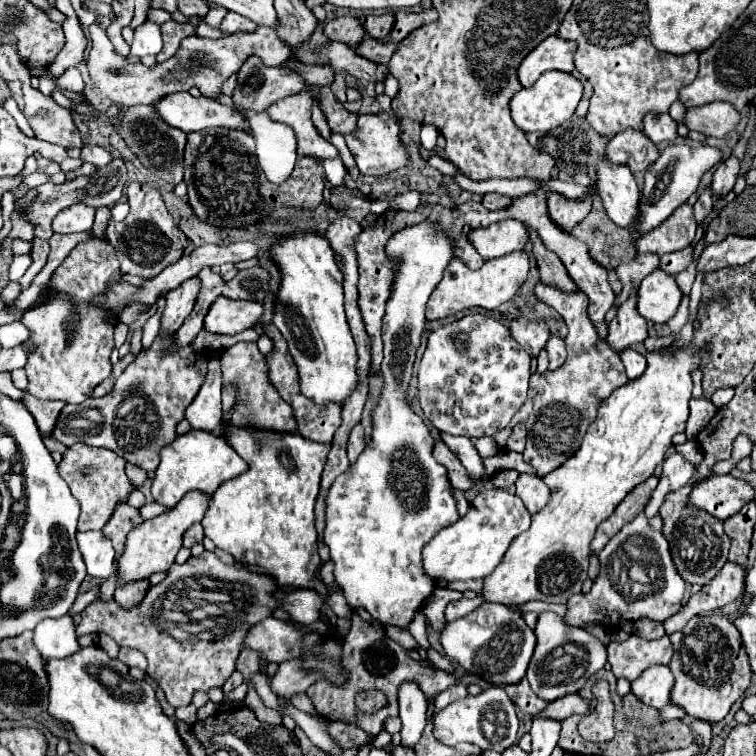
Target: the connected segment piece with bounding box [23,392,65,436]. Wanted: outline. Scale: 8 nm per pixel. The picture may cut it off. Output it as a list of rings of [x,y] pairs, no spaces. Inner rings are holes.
[[[25,392],[25,398],[23,398],[23,404],[33,414],[33,418],[37,422],[37,428],[43,434],[47,434],[47,436],[51,434],[61,408],[65,406],[65,402],[59,402],[59,400],[39,400],[35,396],[29,396],[27,392]]]

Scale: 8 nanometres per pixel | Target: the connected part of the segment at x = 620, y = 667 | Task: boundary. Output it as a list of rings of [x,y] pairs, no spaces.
[[[631,636],[627,642],[609,642],[607,652],[607,662],[611,664],[611,672],[615,674],[615,678],[627,678],[629,682],[633,682],[647,668],[655,664],[669,664],[673,646],[667,636],[651,642]]]

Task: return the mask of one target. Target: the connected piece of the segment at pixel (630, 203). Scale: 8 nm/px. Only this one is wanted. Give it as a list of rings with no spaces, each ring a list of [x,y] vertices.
[[[603,158],[597,168],[597,190],[611,222],[635,232],[639,220],[639,188],[629,168]]]

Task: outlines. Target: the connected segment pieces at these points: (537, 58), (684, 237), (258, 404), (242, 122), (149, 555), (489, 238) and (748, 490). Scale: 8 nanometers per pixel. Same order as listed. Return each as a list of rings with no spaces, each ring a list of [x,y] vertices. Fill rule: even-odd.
[[[557,36],[545,38],[537,48],[533,48],[533,52],[525,56],[525,60],[521,62],[521,68],[517,68],[519,84],[523,88],[529,88],[547,70],[571,72],[575,48],[577,46],[573,42],[567,42],[563,38],[557,38]]]
[[[683,204],[669,216],[663,224],[659,224],[653,232],[643,234],[637,238],[637,252],[653,252],[653,254],[667,254],[677,252],[689,246],[695,238],[697,222],[693,218],[693,208]]]
[[[239,342],[237,346],[223,350],[221,372],[223,372],[223,384],[235,384],[239,388],[239,396],[237,396],[237,402],[233,406],[233,416],[231,416],[233,424],[279,430],[279,432],[297,432],[293,410],[287,402],[281,400],[277,390],[271,386],[267,378],[265,356],[259,354],[255,342]]]
[[[189,92],[165,96],[155,104],[155,108],[167,124],[183,130],[185,134],[203,132],[207,128],[233,128],[251,134],[251,128],[247,126],[247,120],[241,116],[241,112],[223,106],[217,100],[203,96],[193,98]]]
[[[189,492],[181,500],[181,504],[177,504],[177,508],[173,508],[173,510],[169,510],[169,512],[157,516],[157,518],[145,520],[143,524],[135,526],[127,536],[123,554],[117,560],[117,578],[119,578],[119,582],[121,584],[137,582],[137,580],[149,578],[155,572],[169,570],[171,564],[175,562],[175,554],[181,548],[183,532],[191,524],[195,524],[195,522],[199,522],[203,518],[203,514],[207,510],[207,502],[209,502],[209,496],[205,496],[201,492]]]
[[[503,220],[487,228],[475,228],[469,232],[469,242],[483,256],[483,260],[523,250],[527,240],[527,226],[519,220]]]
[[[731,474],[725,476],[711,476],[709,480],[697,484],[689,500],[701,508],[707,510],[711,516],[719,520],[727,520],[729,516],[737,514],[747,502],[751,502],[755,496],[755,490],[745,482],[737,480]]]

